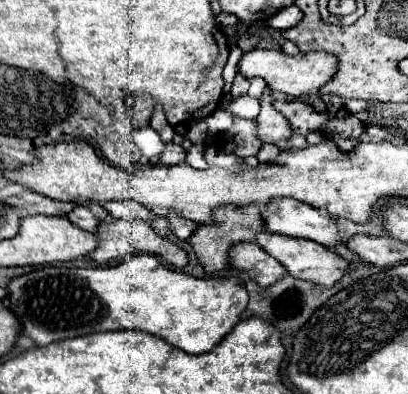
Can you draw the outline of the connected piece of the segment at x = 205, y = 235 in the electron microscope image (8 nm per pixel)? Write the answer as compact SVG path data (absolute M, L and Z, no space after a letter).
M246 205L246 207L216 207L214 209L214 223L200 225L188 239L192 245L198 261L202 263L206 273L216 273L228 265L228 249L234 243L240 241L252 241L256 233L264 229L264 223L260 219L258 205Z

